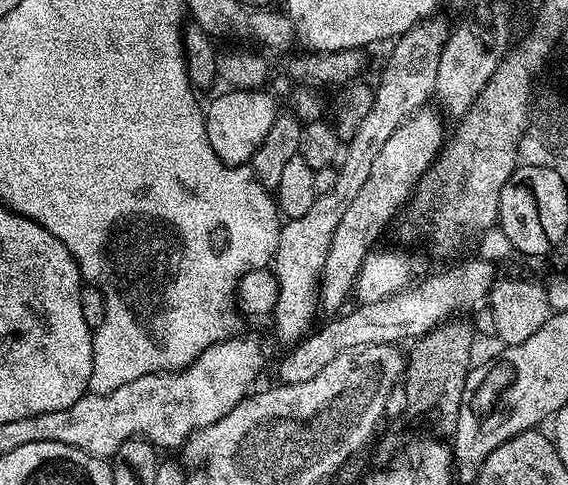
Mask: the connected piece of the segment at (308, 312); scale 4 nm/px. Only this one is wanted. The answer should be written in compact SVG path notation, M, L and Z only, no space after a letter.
M432 16L426 18L424 22L418 22L416 26L410 26L403 34L394 39L391 55L387 58L387 67L383 70L383 75L379 78L379 87L376 85L373 90L371 107L361 124L353 132L351 138L346 139L345 149L341 154L341 161L338 163L335 172L335 183L329 192L318 195L314 204L309 207L309 212L305 216L286 219L279 227L279 239L273 259L273 271L279 282L279 295L277 296L276 308L273 313L275 319L275 332L283 342L298 343L306 338L315 318L315 310L320 309L319 305L319 279L323 276L325 268L325 256L329 256L329 244L333 244L333 232L337 232L337 224L341 224L341 216L345 216L345 208L361 192L365 185L365 179L369 177L369 171L373 168L373 160L377 157L377 152L381 152L381 147L385 145L385 140L393 136L400 124L416 110L424 105L423 102L428 97L432 97L435 81L437 80L437 64L441 60L441 48L445 44L449 33L449 25L443 16Z

